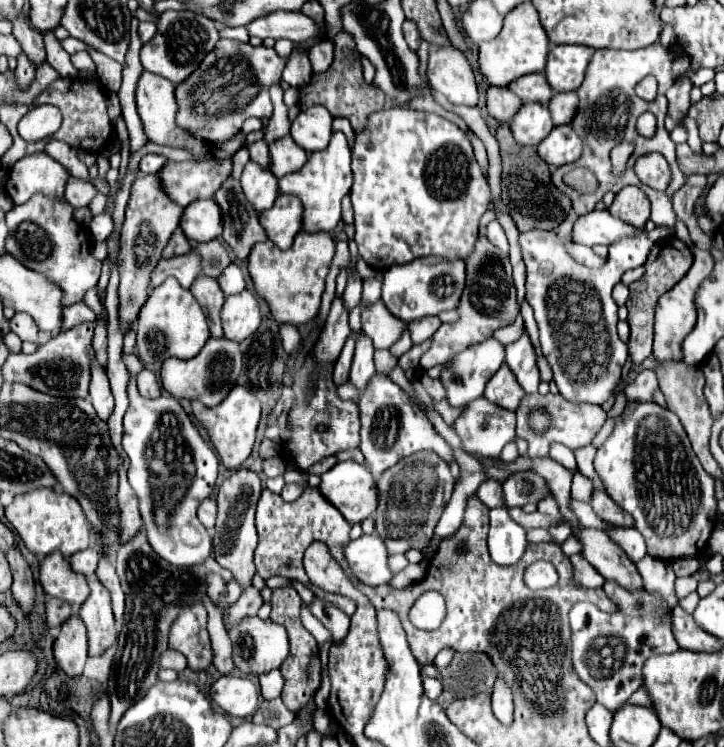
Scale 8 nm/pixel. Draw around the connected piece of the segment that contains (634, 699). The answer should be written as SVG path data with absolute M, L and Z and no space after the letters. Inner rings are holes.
M638 688L638 692L634 692L634 696L630 696L628 704L640 704L640 706L646 706L646 708L652 708L654 710L654 704L650 700L650 694L646 692L646 688Z

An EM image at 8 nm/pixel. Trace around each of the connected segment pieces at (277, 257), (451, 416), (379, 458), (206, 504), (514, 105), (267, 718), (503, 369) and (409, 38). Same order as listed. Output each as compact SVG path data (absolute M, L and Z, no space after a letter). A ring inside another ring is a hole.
M298 232L294 244L288 250L280 250L272 240L254 244L248 256L248 272L254 280L256 292L268 302L272 316L278 324L308 324L318 316L320 296L324 292L326 274L334 256L334 238L330 232L308 234Z
M432 400L432 406L434 406L434 410L444 418L444 422L450 424L450 426L454 424L454 420L456 420L456 418L462 414L462 410L464 410L464 408L452 408L446 400Z
M376 374L370 380L366 392L358 400L358 410L362 420L360 450L374 478L378 478L384 470L394 466L398 460L420 450L432 450L444 460L454 460L448 442L434 430L426 414L410 400L410 396L398 384L394 384L388 376Z
M210 498L202 500L202 504L198 506L198 518L200 518L200 522L202 522L202 524L204 524L208 530L212 530L217 519L216 502L212 502Z
M500 86L488 88L488 112L496 122L510 124L510 120L516 116L520 106L522 100L518 100L518 96L514 96L514 92L510 92L508 88L500 88Z
M274 698L274 700L264 700L260 704L252 722L254 724L266 724L266 726L272 726L274 730L278 730L278 728L290 724L294 718L296 718L296 714L290 712L280 698Z
M506 364L500 366L500 370L488 380L486 390L484 390L484 398L490 400L492 404L498 404L504 410L514 412L520 404L524 396L522 386L516 382L514 374L510 372L510 368Z
M406 20L404 22L404 38L406 38L406 42L408 42L408 46L410 46L410 50L418 50L420 48L420 42L422 42L422 38L420 38L420 32L418 32L418 26L414 24L414 22L410 22L410 20Z

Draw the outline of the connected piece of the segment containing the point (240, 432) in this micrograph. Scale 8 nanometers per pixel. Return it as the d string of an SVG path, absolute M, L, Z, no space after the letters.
M234 386L230 390L230 394L222 400L222 404L218 404L214 408L206 408L202 402L194 400L192 410L194 410L194 416L206 428L210 442L214 444L214 448L216 448L216 452L226 468L236 468L250 456L252 446L254 446L258 420L260 420L260 410L262 410L260 400L252 392L248 392L244 386Z

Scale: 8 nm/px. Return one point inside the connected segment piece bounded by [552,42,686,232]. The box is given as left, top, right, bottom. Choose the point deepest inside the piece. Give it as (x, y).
(608, 110)

